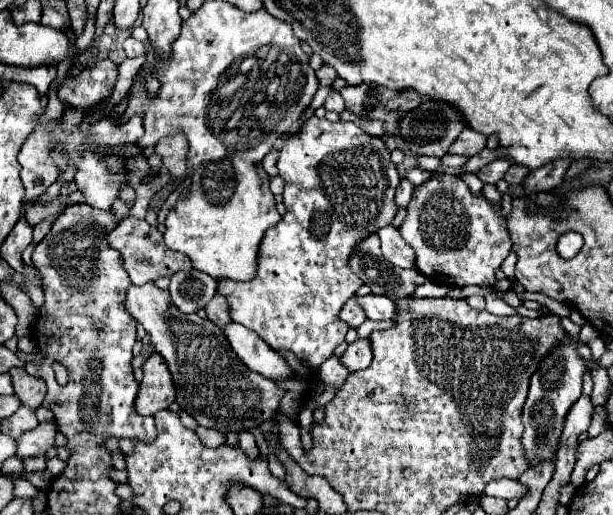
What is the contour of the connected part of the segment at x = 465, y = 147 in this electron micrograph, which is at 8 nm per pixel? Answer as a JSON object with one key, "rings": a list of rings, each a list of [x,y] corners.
{"rings":[[[464,128],[448,152],[458,156],[474,156],[484,148],[486,148],[486,136],[474,132],[472,128]]]}

